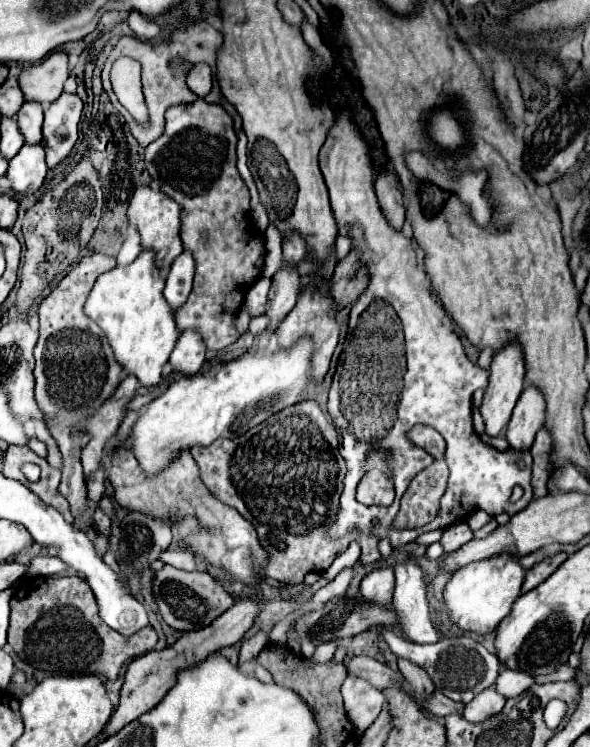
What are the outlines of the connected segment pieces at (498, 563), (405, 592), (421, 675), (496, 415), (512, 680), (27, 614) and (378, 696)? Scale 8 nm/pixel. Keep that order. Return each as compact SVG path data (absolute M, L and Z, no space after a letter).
M500 553L496 557L488 557L484 561L460 567L444 589L444 601L450 609L450 619L466 631L494 631L496 625L512 611L514 601L520 597L524 577L526 569L520 565L520 557L510 553Z
M406 557L396 563L396 591L394 607L398 613L398 623L406 637L414 643L436 643L440 641L438 631L432 627L428 617L428 599L424 573L416 559Z
M398 657L398 669L404 673L404 679L408 679L412 693L432 695L434 685L432 685L432 679L428 677L428 673L424 669L420 669L418 665L412 665L408 659L402 659L402 657Z
M516 343L504 345L504 349L500 349L492 359L490 383L488 383L488 389L484 391L484 401L480 407L480 413L486 421L486 433L490 437L496 437L506 429L506 425L512 417L512 409L516 407L520 393L524 391L524 377L526 377L526 369L524 369L524 357L522 357L520 345L516 345Z
M504 669L496 679L496 689L506 699L516 697L522 691L528 691L532 685L534 685L534 675L520 673L520 671L514 671L514 669Z
M24 577L16 583L16 593L10 601L10 629L8 629L8 645L14 653L36 669L50 671L54 675L104 675L106 679L116 679L122 663L130 663L132 659L154 649L158 635L156 631L142 631L134 637L122 637L114 629L108 629L104 621L98 617L96 599L92 595L90 585L80 577Z
M348 675L342 683L342 697L348 719L356 725L356 731L366 731L378 717L384 705L384 693L368 685L368 681Z

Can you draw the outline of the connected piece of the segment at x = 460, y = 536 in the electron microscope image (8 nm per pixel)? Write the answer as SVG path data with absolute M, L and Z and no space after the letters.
M454 523L444 531L440 543L444 545L446 553L452 553L452 551L460 549L464 543L468 543L472 537L474 537L472 529L466 523Z

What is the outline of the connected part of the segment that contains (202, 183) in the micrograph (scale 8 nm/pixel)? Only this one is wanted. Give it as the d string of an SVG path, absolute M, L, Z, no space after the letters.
M198 99L190 105L170 107L166 111L166 129L164 133L146 147L146 169L158 181L160 191L170 195L182 205L182 243L192 251L196 261L194 287L188 295L188 301L176 311L176 325L180 331L196 329L208 349L224 349L240 339L236 329L236 315L248 289L260 279L264 267L264 239L254 227L250 217L250 195L242 177L236 169L236 133L230 115L222 105L206 103Z

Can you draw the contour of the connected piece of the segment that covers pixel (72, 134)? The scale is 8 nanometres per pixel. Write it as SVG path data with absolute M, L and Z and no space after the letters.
M62 93L46 109L42 145L46 149L46 163L50 169L54 169L78 141L78 123L82 119L82 107L84 103L78 95Z

